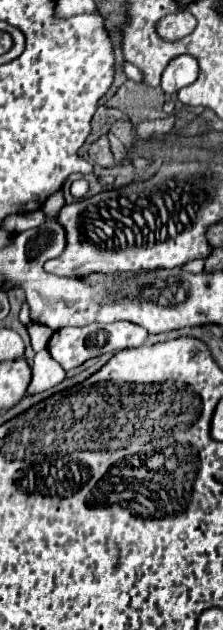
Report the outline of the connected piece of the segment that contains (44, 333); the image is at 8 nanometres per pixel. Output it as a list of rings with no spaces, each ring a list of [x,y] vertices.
[[[30,322],[30,324],[28,324],[28,334],[30,334],[30,340],[32,340],[34,352],[40,352],[40,350],[46,348],[46,344],[48,344],[50,336],[54,334],[54,330],[52,330],[52,328],[46,328],[46,326],[42,326],[42,324]]]

